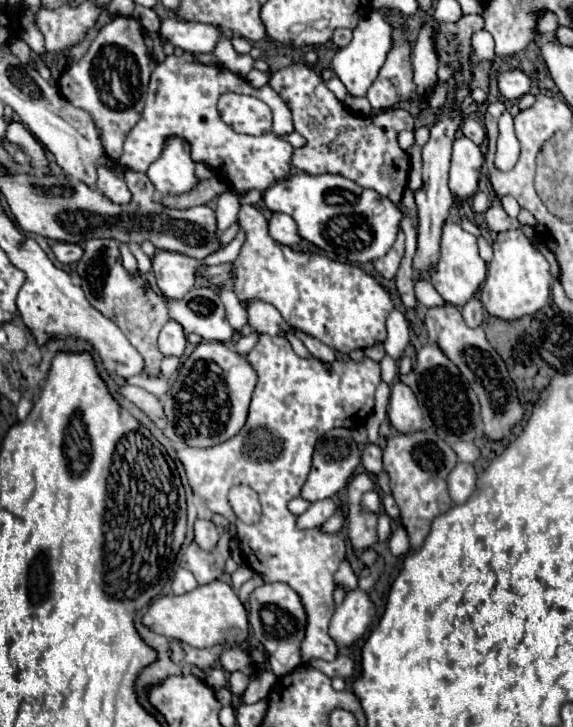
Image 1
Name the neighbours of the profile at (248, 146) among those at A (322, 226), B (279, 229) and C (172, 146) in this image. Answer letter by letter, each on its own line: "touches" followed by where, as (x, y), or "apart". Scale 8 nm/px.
A: touches (278, 180)
B: apart
C: touches (184, 139)

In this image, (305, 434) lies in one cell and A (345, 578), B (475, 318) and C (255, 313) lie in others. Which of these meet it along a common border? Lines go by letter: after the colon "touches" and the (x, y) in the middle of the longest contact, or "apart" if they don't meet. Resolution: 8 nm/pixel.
A: touches (334, 574)
B: apart
C: touches (270, 335)

